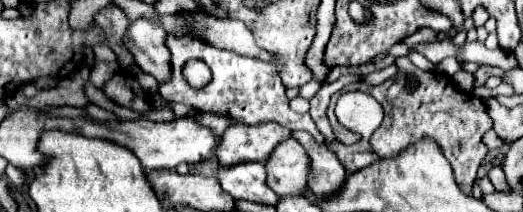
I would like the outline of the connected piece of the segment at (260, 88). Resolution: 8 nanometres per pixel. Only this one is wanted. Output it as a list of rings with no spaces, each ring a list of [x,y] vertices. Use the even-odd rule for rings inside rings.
[[[186,29],[182,35],[166,35],[166,47],[172,53],[172,77],[160,85],[160,95],[172,103],[184,103],[196,111],[202,113],[214,113],[224,115],[236,121],[242,121],[246,125],[258,125],[262,121],[276,121],[288,129],[306,129],[318,143],[324,143],[324,135],[316,129],[312,117],[308,113],[300,115],[294,113],[288,105],[288,99],[284,99],[284,91],[278,91],[278,71],[272,63],[254,59],[254,57],[242,57],[234,51],[214,49],[206,45],[202,39],[190,35]],[[188,59],[202,59],[212,69],[212,81],[202,89],[192,89],[184,77],[182,67]]]

